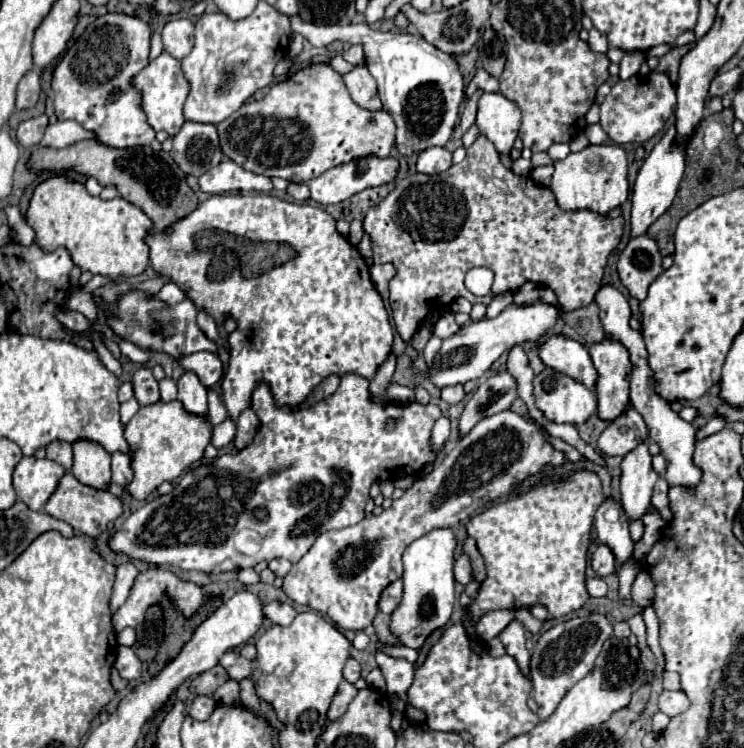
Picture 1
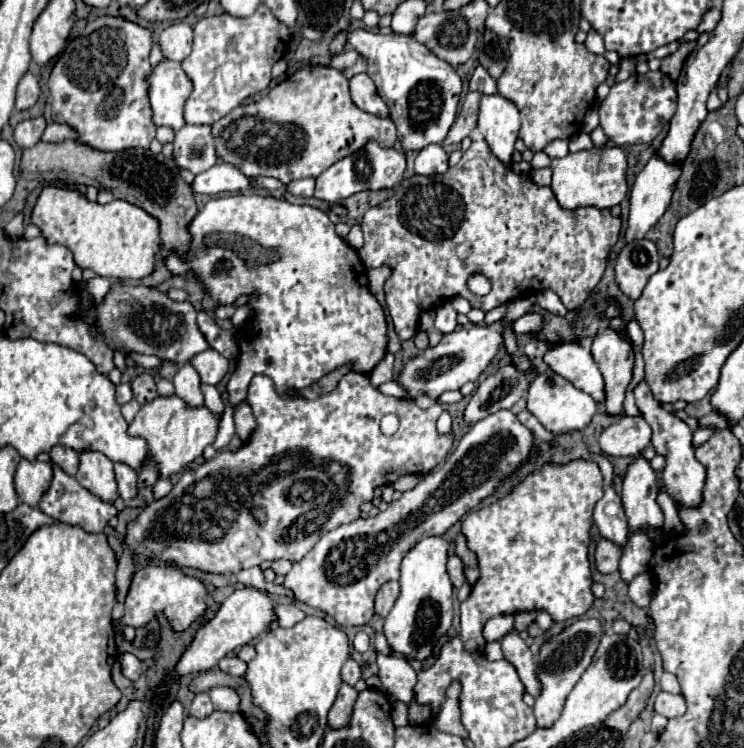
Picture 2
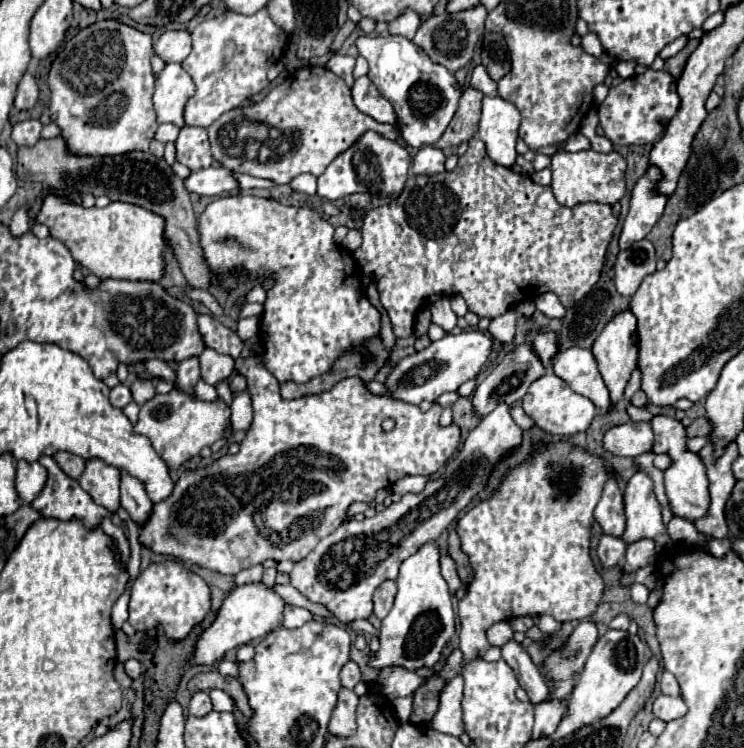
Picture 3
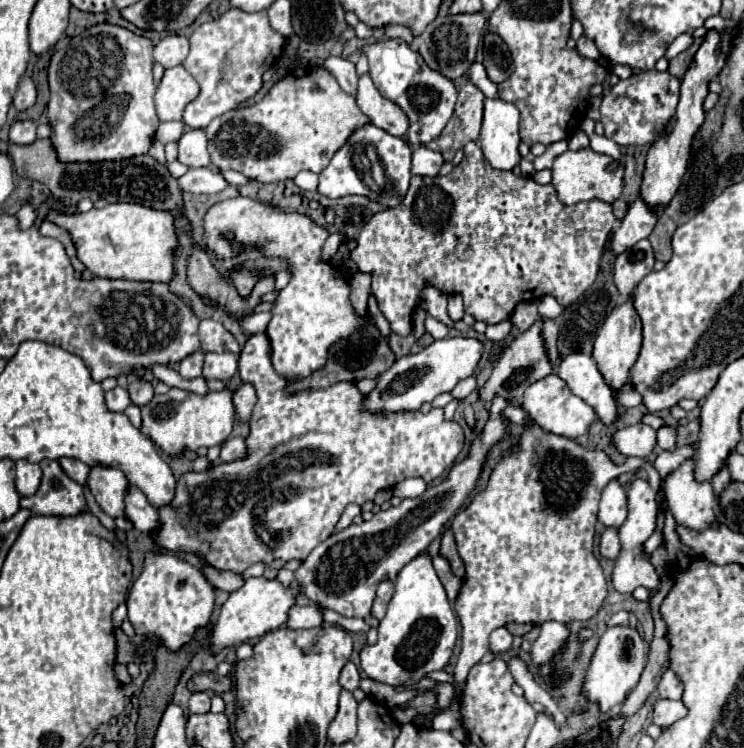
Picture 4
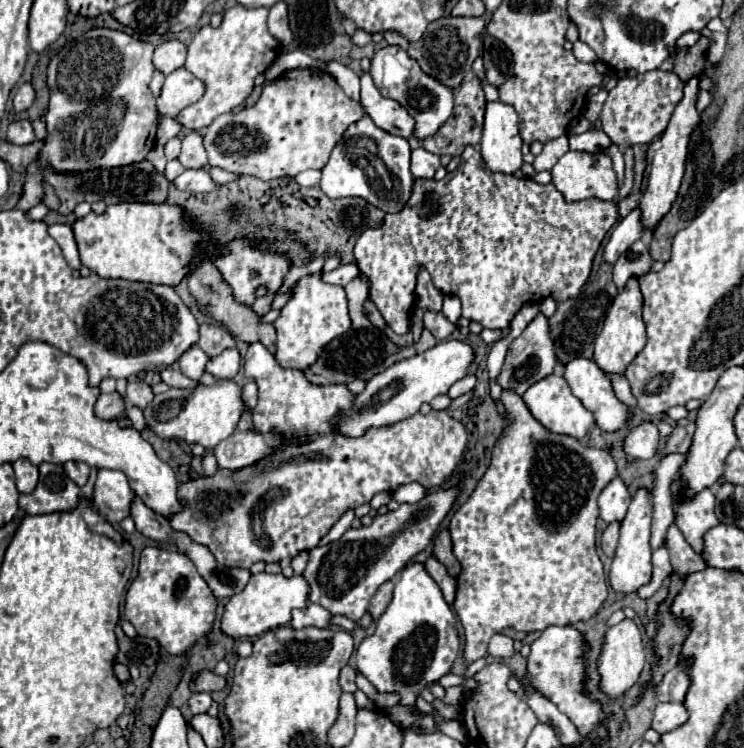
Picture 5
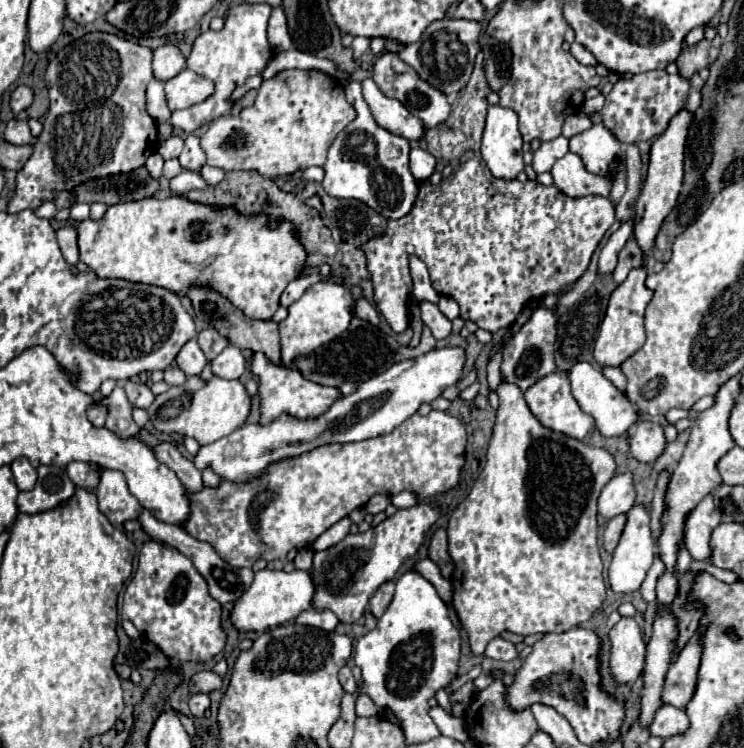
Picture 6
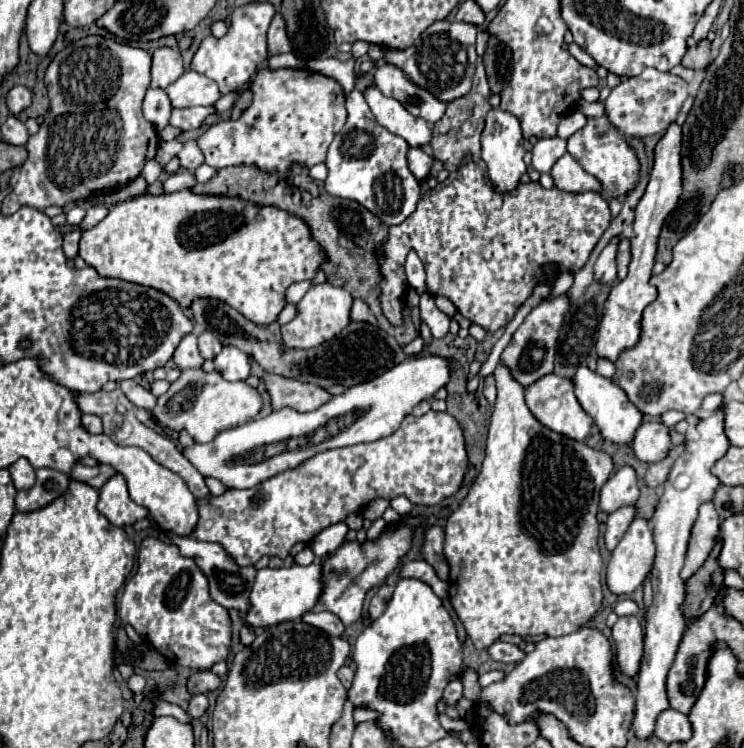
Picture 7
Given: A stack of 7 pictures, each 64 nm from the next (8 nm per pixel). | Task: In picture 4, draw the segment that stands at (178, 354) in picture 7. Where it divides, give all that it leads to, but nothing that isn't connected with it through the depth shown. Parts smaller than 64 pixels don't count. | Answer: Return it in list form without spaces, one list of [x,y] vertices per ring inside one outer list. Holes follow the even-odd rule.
[[[202,350],[186,356],[186,358],[180,362],[180,368],[178,368],[180,376],[182,376],[182,378],[198,378],[198,376],[202,376],[202,356],[204,356]]]

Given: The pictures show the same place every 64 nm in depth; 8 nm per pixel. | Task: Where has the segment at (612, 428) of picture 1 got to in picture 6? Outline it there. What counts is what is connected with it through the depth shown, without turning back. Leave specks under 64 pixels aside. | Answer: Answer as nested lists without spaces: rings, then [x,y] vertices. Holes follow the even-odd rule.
[[[640,422],[630,434],[630,454],[640,462],[654,462],[666,446],[660,424]]]

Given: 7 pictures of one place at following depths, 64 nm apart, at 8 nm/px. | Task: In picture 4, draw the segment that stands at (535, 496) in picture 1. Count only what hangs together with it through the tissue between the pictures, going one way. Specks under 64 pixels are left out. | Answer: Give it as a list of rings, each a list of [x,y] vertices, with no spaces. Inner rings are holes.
[[[528,422],[518,450],[502,458],[490,476],[488,488],[476,494],[470,506],[454,516],[452,530],[456,536],[458,554],[466,564],[466,576],[454,606],[462,624],[462,650],[454,670],[456,694],[432,720],[434,730],[452,732],[462,726],[462,686],[468,670],[488,652],[488,636],[494,628],[506,626],[508,622],[532,622],[538,626],[546,620],[556,620],[568,624],[572,620],[588,620],[600,610],[606,598],[606,580],[598,560],[592,554],[596,512],[604,486],[620,474],[620,466],[612,464],[604,452],[584,448],[572,438],[544,432],[534,422]]]

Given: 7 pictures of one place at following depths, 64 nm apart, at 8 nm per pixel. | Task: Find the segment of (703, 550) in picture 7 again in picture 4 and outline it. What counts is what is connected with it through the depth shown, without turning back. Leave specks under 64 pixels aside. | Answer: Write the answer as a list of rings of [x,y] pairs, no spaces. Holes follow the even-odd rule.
[[[694,458],[684,460],[674,472],[666,476],[664,496],[678,524],[692,530],[706,530],[716,520],[712,510],[716,498],[710,482],[696,480],[694,472]]]

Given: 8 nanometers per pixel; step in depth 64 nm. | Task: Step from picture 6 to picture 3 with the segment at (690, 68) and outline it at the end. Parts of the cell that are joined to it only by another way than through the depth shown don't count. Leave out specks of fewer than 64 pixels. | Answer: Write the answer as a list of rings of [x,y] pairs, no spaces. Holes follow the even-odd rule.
[[[699,39],[688,40],[688,44],[686,44],[686,46],[676,54],[676,56],[672,56],[672,58],[668,58],[668,60],[664,62],[664,70],[666,70],[668,74],[672,74],[675,79],[678,79],[683,72],[687,59],[698,47],[699,43]]]

